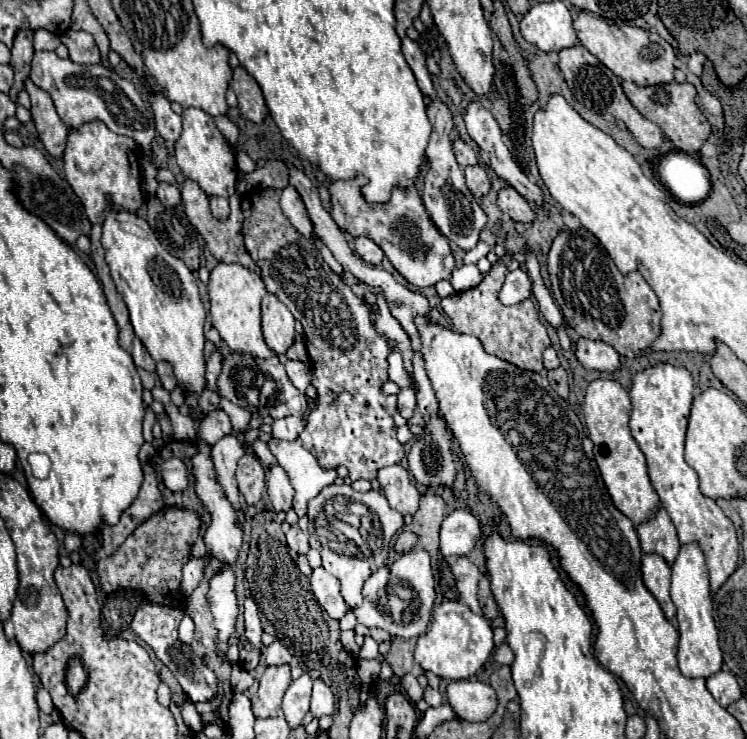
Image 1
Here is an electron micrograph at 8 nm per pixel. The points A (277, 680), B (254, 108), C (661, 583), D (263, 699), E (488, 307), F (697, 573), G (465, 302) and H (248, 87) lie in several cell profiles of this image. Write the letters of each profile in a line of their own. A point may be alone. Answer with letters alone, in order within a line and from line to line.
A D
B H
C
E G
F

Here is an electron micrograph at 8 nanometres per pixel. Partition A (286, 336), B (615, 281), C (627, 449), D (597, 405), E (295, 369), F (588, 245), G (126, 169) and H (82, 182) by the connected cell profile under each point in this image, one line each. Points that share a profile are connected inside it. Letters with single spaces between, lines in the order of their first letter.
A
B F
C D
E
G H

